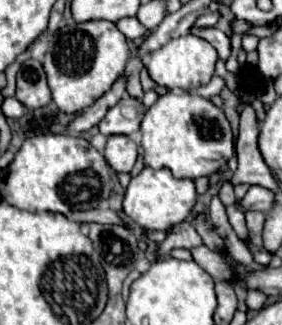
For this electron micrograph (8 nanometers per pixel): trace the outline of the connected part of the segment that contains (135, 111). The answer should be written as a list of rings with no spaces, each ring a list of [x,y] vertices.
[[[129,95],[121,97],[121,101],[107,111],[103,121],[99,123],[99,131],[103,135],[133,135],[139,131],[143,119],[143,103]]]

